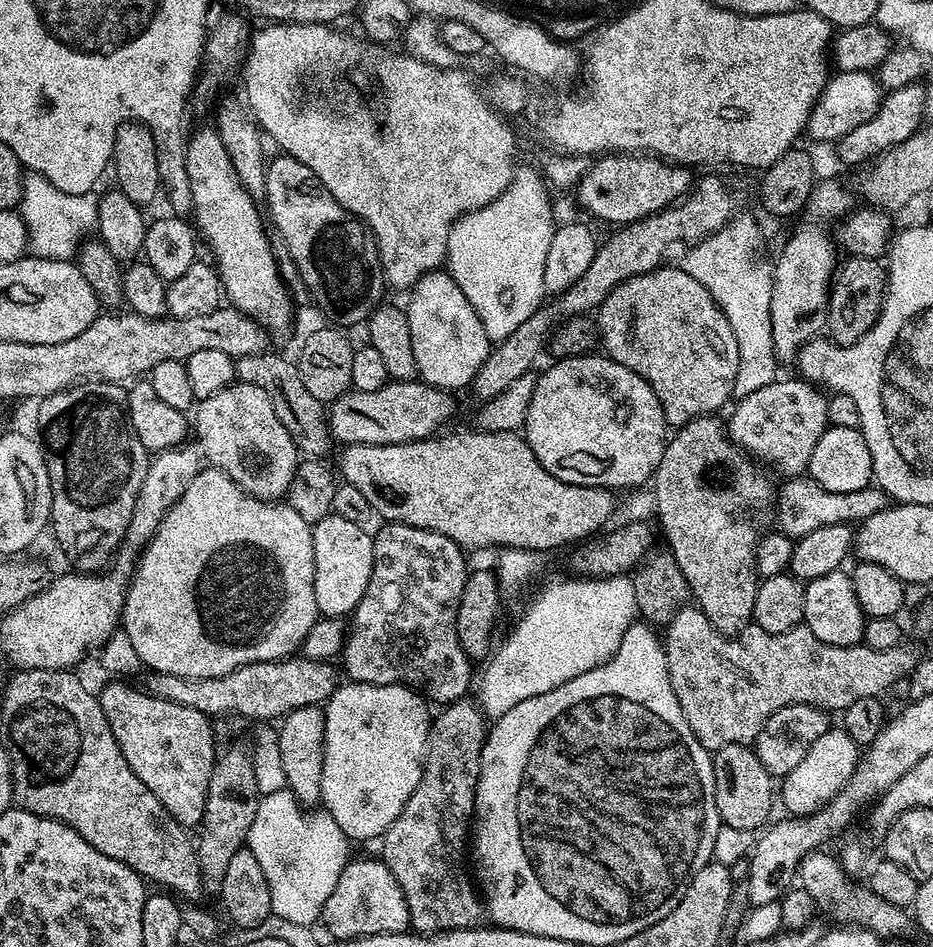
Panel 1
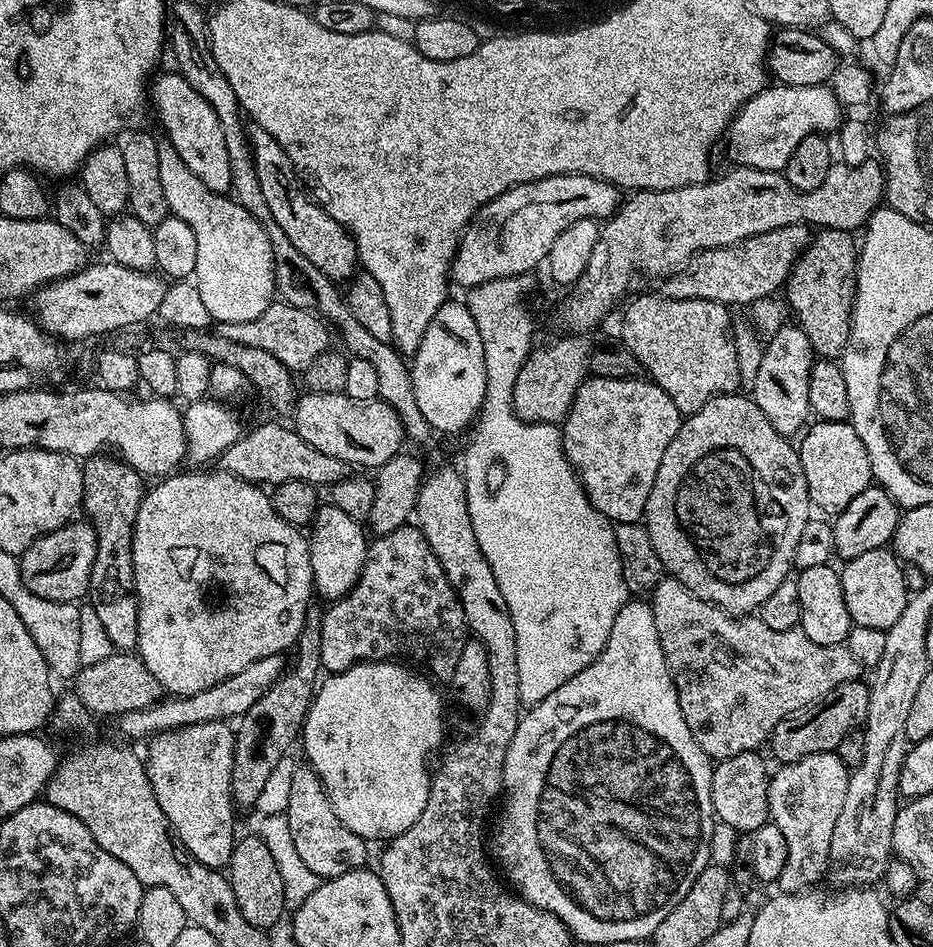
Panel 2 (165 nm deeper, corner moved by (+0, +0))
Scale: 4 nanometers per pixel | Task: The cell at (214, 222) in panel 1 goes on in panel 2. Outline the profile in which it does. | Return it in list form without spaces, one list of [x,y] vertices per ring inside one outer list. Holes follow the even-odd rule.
[[[162,72],[151,81],[150,104],[156,107],[156,116],[168,135],[167,143],[210,191],[227,193],[232,187],[230,154],[226,154],[226,138],[222,138],[218,114],[210,110],[210,102],[206,102],[206,98],[202,98],[202,94],[198,94],[198,90],[194,90],[194,86],[190,86],[179,72]]]

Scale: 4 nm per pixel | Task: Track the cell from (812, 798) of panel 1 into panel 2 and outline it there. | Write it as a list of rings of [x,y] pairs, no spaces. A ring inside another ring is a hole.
[[[823,752],[822,754],[810,754],[806,758],[802,758],[798,762],[793,764],[780,764],[775,769],[774,775],[768,782],[768,801],[770,802],[770,820],[771,823],[778,826],[778,830],[782,830],[782,834],[786,838],[786,866],[782,870],[780,879],[778,881],[778,888],[781,893],[795,894],[797,892],[806,892],[817,887],[816,884],[821,879],[822,881],[828,875],[828,859],[830,858],[830,838],[834,838],[834,828],[837,825],[838,814],[842,811],[842,802],[845,801],[846,790],[848,784],[848,777],[850,775],[850,769],[844,765],[842,758],[838,758],[835,752]]]

